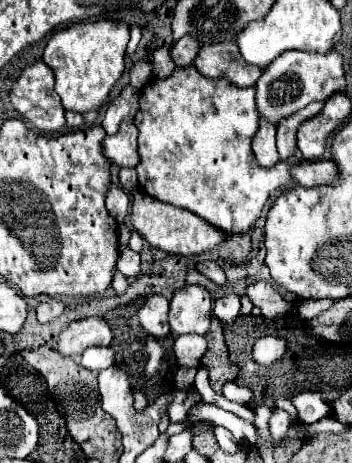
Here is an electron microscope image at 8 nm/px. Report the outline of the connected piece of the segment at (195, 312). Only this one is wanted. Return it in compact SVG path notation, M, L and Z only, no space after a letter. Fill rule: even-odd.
M184 286L170 300L168 322L174 338L180 334L204 335L210 328L212 298L204 286ZM182 324L188 324L186 330Z

